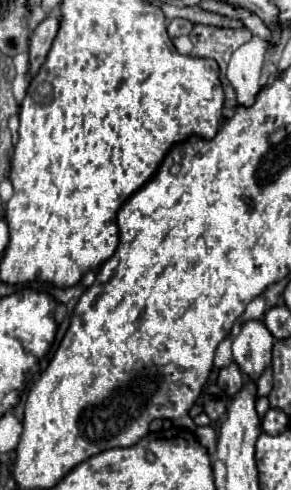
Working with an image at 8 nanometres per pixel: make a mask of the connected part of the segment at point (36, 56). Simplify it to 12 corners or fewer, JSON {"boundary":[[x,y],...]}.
{"boundary":[[61,16],[45,18],[31,34],[31,76],[47,58]]}

